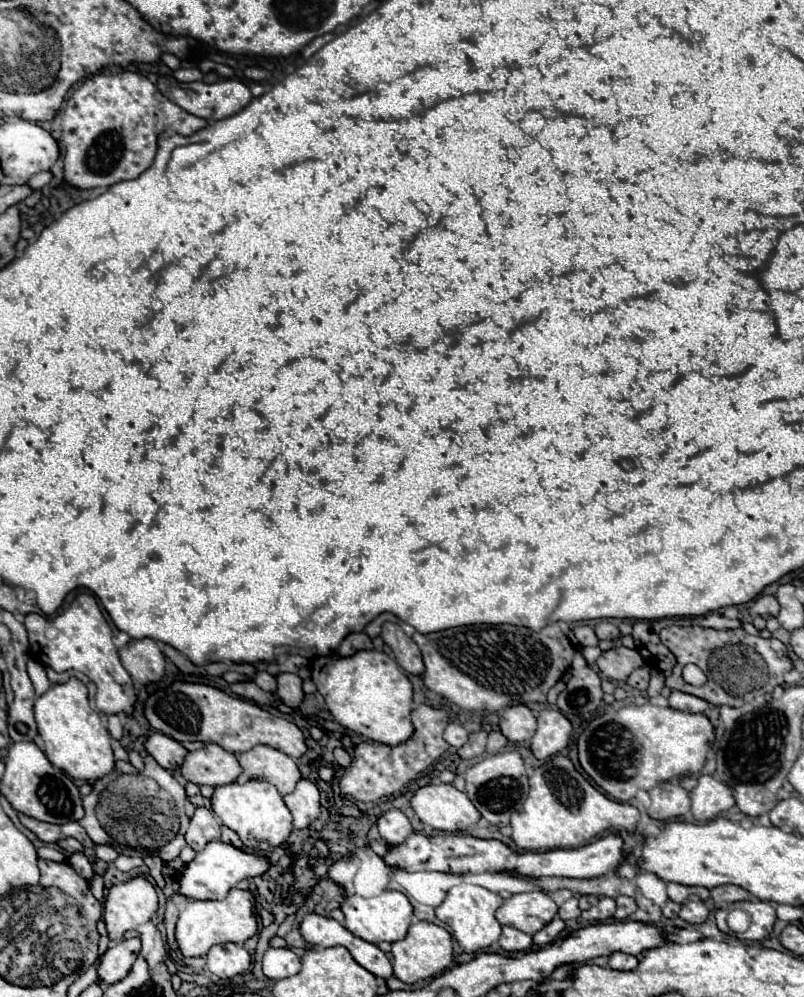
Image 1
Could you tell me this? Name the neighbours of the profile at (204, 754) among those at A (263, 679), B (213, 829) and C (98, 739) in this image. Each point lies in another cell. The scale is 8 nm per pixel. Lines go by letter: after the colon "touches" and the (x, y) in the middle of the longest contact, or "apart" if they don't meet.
A: apart
B: apart
C: apart

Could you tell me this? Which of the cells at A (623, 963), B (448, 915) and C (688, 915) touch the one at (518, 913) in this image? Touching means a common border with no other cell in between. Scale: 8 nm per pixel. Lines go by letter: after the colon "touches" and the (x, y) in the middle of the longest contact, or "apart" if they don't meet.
A: apart
B: touches (496, 911)
C: apart

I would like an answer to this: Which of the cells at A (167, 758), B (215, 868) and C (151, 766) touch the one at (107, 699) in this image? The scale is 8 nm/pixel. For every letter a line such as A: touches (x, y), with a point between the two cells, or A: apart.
A: apart
B: apart
C: apart

